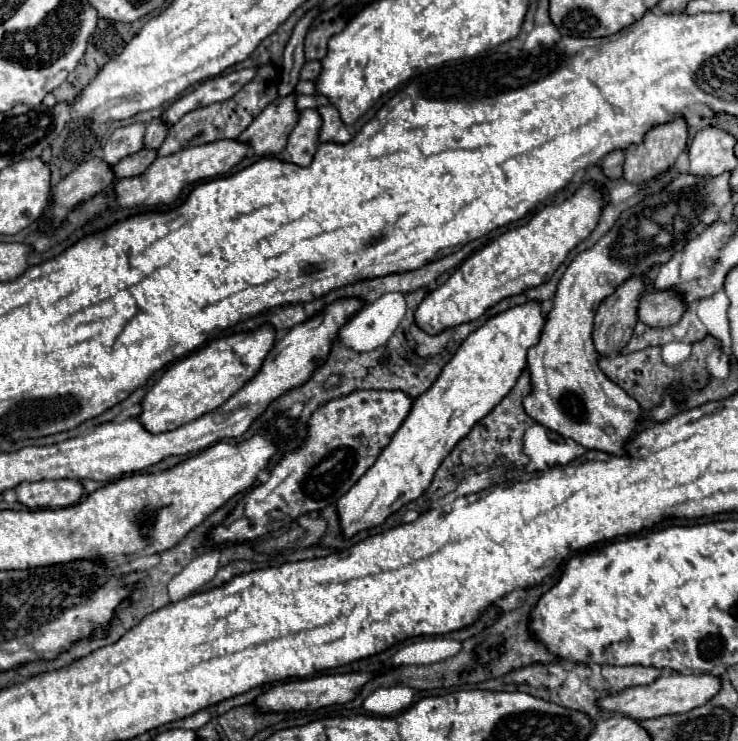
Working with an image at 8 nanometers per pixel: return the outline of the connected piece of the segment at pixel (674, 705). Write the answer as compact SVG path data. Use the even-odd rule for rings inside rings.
M667 673L667 675L657 677L651 685L629 687L627 691L615 693L607 699L599 699L599 707L605 711L619 711L627 717L643 721L643 719L661 717L661 715L687 713L695 707L705 705L719 691L721 691L721 677L717 677L713 673Z

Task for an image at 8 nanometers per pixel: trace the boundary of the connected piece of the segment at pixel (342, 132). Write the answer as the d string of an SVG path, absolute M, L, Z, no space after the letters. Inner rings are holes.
M317 107L317 111L323 117L323 127L319 133L319 141L333 141L333 143L347 143L351 139L349 127L341 121L339 109L331 107Z

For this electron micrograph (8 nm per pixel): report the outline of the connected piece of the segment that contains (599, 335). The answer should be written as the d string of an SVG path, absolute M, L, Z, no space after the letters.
M639 277L627 279L627 283L619 285L617 291L599 305L593 327L593 343L601 357L609 353L619 353L629 343L633 327L637 323L635 307L641 293L643 281Z

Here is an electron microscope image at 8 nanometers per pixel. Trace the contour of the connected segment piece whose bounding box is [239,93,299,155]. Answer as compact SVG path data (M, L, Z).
M291 93L291 95L275 99L275 103L269 103L259 113L259 117L247 127L247 131L243 131L243 135L239 135L239 141L247 141L257 155L277 155L277 153L281 153L287 147L287 137L291 135L293 127L299 121L299 109L297 109L295 99L297 99L297 93Z

